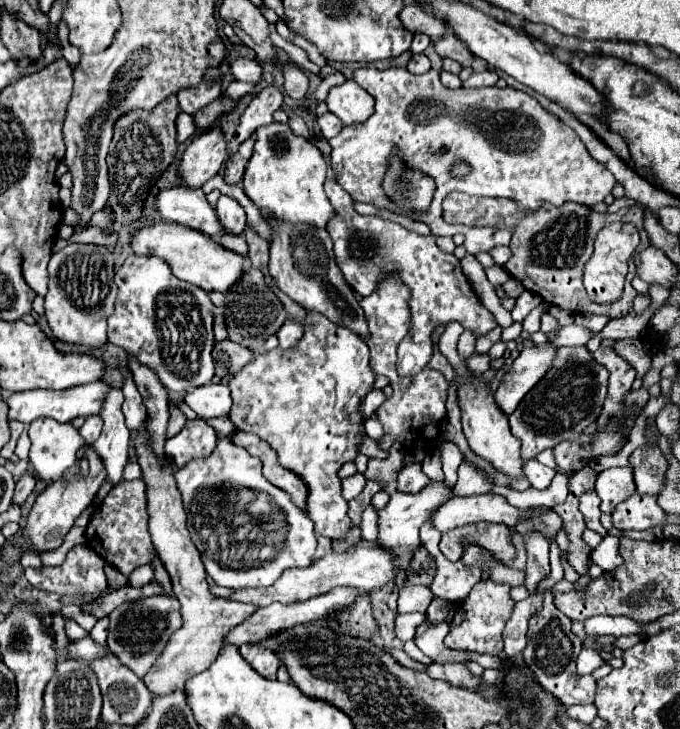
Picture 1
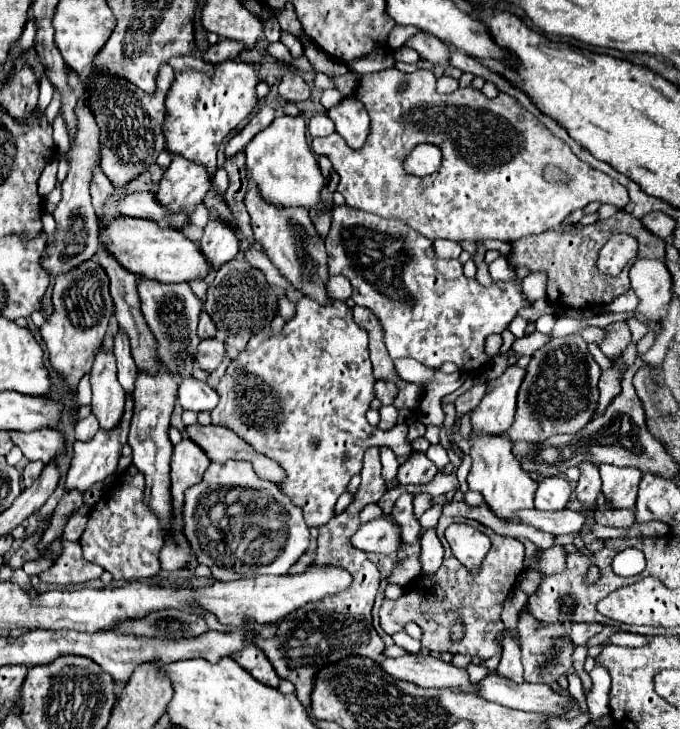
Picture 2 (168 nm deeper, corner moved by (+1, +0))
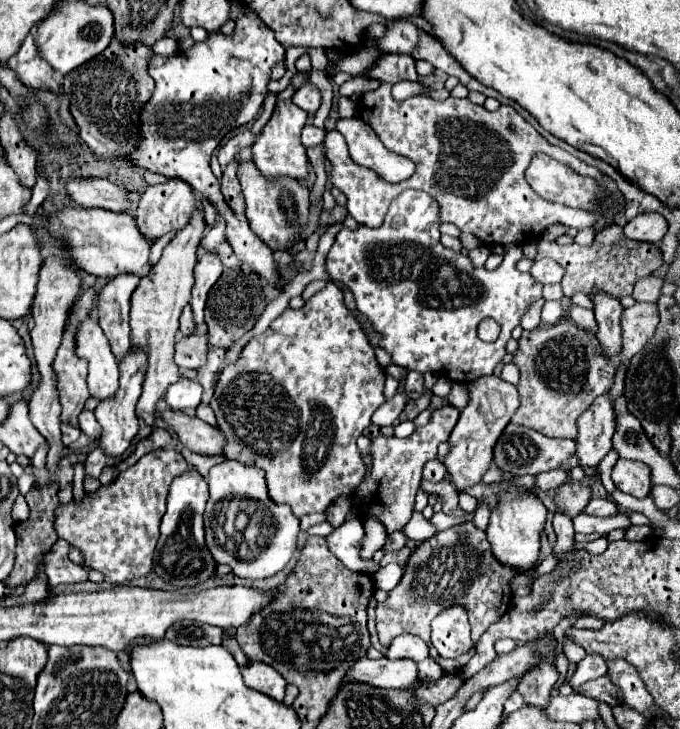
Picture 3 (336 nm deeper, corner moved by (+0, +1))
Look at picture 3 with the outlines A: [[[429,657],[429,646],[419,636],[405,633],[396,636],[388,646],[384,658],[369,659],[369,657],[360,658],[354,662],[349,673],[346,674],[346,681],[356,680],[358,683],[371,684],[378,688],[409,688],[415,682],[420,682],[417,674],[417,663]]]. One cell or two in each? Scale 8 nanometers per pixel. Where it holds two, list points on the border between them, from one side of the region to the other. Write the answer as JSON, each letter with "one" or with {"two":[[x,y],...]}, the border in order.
{"A":{"two":[[384,657],[410,658],[417,662]]}}

